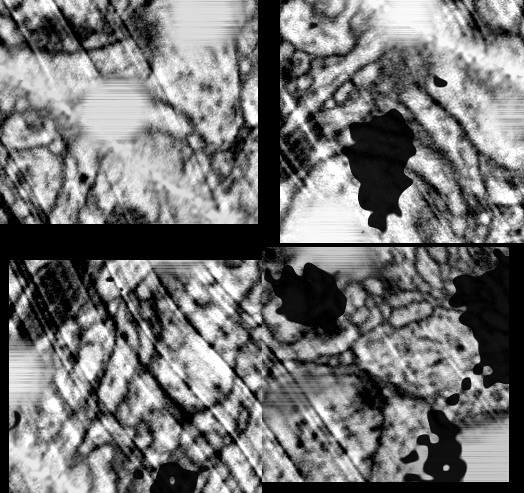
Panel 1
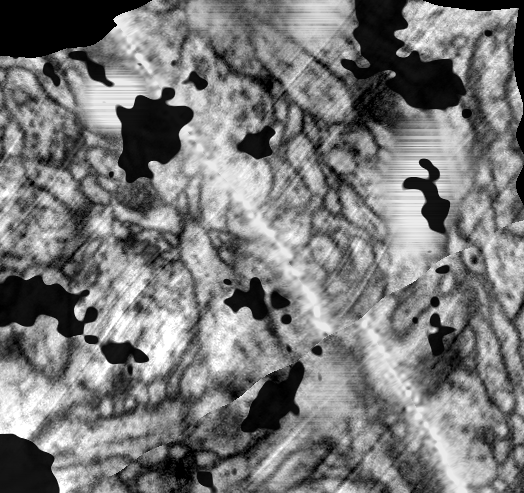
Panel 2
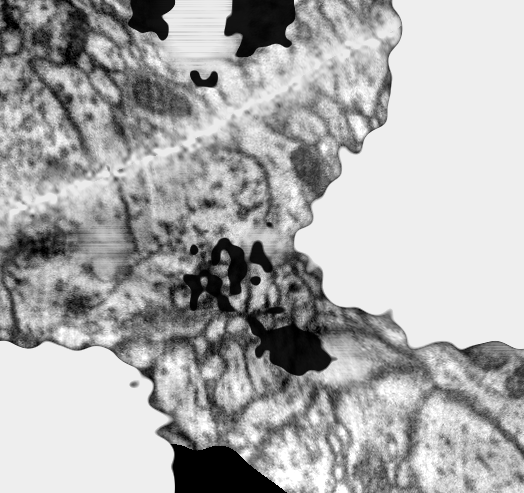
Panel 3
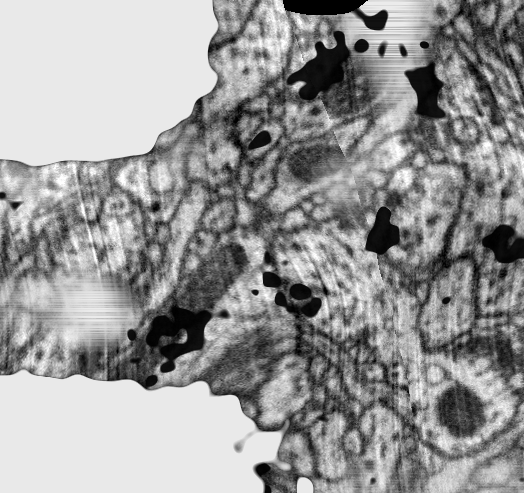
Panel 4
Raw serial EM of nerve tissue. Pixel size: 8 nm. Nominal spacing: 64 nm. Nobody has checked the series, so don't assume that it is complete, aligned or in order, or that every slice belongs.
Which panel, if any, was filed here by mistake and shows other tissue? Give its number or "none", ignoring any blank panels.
none

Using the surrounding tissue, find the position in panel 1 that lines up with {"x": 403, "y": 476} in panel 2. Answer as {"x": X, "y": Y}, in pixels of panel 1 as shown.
{"x": 334, "y": 123}

